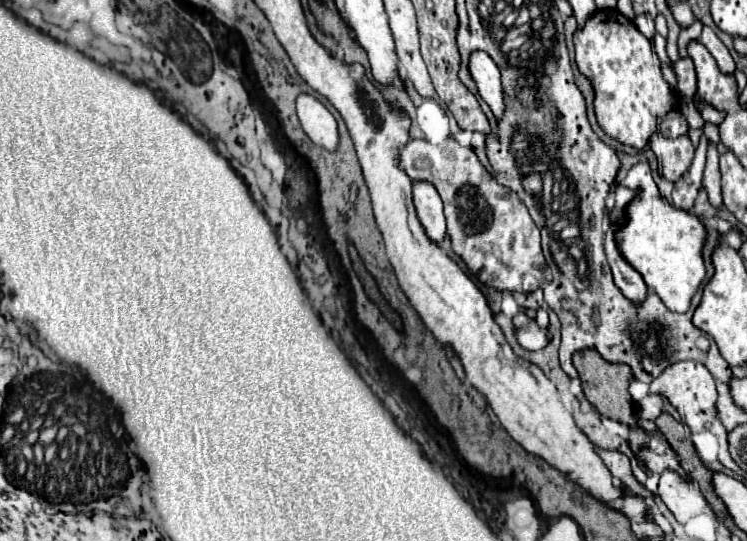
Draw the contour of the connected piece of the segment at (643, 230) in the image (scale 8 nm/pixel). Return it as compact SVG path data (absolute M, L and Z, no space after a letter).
M647 162L635 164L627 176L619 182L639 194L625 206L615 242L621 256L643 276L649 290L653 290L663 304L673 312L685 312L689 302L705 278L705 266L701 248L705 244L705 226L689 212L673 208L659 196L659 190L651 178Z

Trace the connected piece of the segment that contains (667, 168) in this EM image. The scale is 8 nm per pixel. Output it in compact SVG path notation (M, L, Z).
M653 134L649 146L657 156L661 176L669 182L677 182L693 162L695 148L691 146L691 140L687 134L675 140L663 138L661 134Z

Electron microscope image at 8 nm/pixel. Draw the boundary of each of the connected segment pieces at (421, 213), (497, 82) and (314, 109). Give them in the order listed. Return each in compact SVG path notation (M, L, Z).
M415 182L413 202L417 208L417 218L423 224L429 240L441 244L445 238L445 216L443 216L443 202L437 190L427 182Z
M473 50L469 56L469 72L481 94L489 104L495 120L501 120L505 114L505 92L501 84L501 70L493 58L483 50Z
M311 94L297 96L297 116L305 130L305 134L319 146L327 150L335 150L339 136L337 136L337 122L331 112Z

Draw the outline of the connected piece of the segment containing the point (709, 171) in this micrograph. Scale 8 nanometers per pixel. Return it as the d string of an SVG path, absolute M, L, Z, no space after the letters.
M709 142L709 150L707 150L707 166L705 166L705 174L703 174L703 186L707 190L711 206L721 208L723 198L721 198L721 176L719 176L719 152L713 142Z

